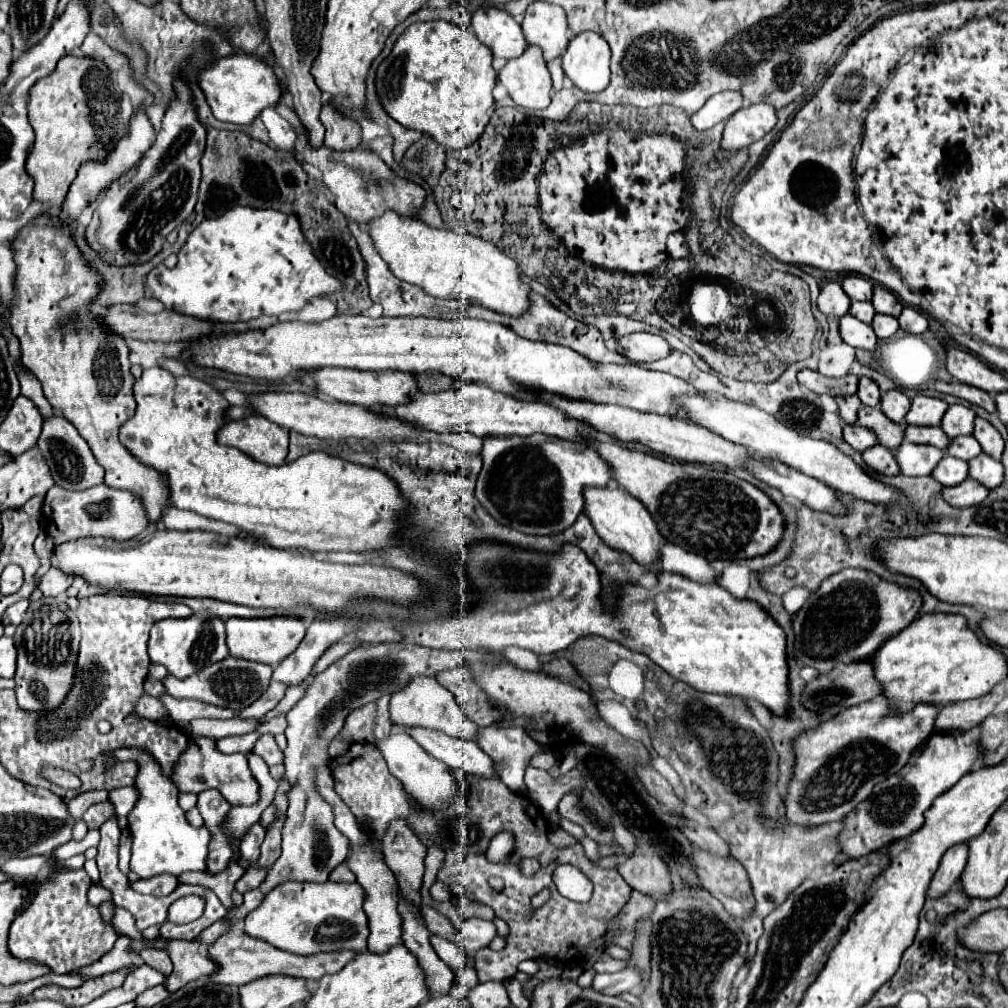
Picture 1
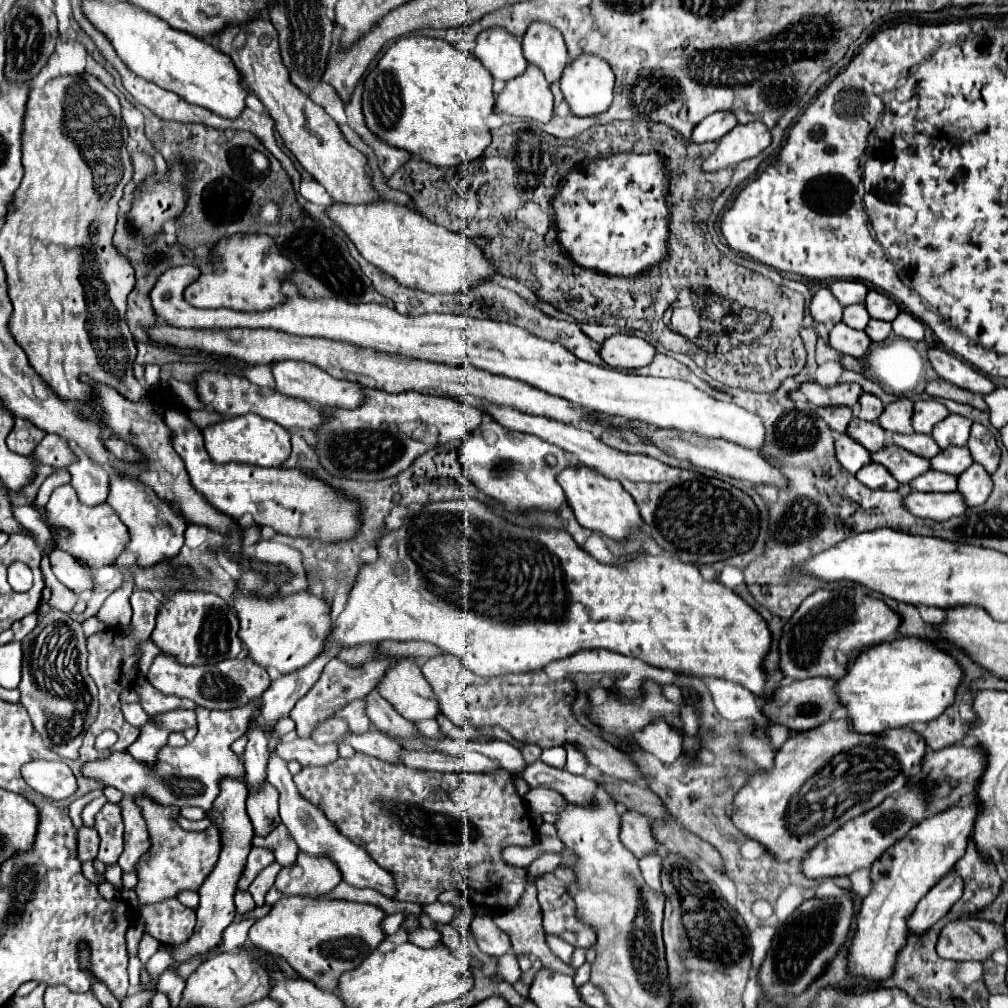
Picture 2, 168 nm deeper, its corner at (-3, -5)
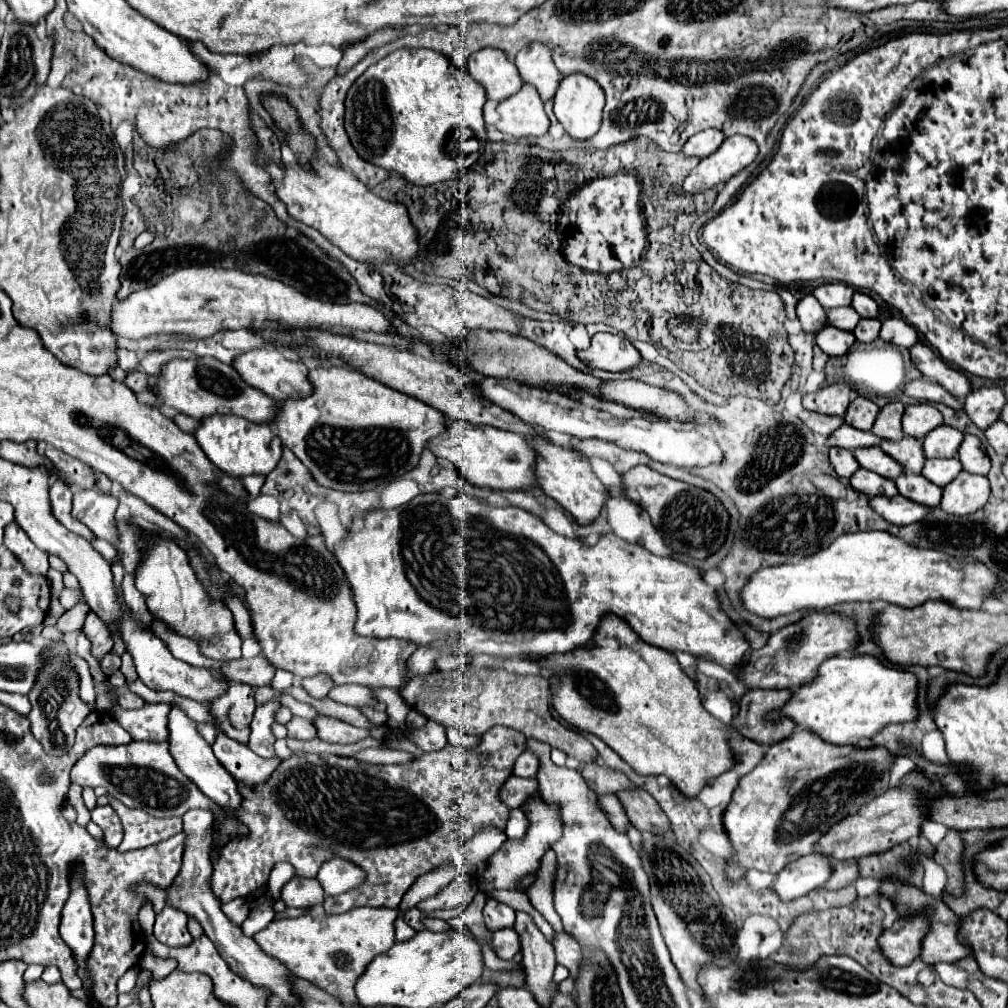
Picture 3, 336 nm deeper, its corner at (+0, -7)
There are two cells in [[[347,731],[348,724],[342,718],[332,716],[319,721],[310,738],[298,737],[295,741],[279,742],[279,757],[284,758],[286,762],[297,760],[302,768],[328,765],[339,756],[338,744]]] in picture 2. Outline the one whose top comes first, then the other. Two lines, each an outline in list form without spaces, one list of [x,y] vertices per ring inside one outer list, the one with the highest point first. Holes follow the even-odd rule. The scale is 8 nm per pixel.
[[[332,716],[324,721],[319,721],[312,730],[311,737],[315,743],[336,743],[339,744],[343,734],[349,731],[348,724],[342,718]]]
[[[298,737],[295,741],[279,742],[278,754],[286,762],[297,760],[304,768],[333,763],[339,756],[339,749],[336,743],[319,744],[312,739]]]

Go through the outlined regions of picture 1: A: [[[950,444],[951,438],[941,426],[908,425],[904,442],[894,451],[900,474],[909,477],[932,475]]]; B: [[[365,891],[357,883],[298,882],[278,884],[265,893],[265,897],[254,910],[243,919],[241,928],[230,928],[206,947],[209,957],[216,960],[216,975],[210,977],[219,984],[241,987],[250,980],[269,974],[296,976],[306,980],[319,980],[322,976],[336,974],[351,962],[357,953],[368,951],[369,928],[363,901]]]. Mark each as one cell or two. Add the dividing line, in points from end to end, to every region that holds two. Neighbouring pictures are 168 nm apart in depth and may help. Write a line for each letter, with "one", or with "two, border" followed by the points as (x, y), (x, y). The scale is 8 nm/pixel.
A: two, border (904, 441), (929, 444), (945, 451)
B: two, border (242, 930), (280, 949), (301, 955), (338, 949), (351, 949), (357, 952)

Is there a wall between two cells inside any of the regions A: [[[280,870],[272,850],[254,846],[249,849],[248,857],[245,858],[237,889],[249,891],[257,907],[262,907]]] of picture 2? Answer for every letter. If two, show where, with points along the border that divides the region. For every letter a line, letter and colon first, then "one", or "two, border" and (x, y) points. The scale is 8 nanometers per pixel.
A: two, border (274, 862), (271, 862), (253, 879), (247, 890)

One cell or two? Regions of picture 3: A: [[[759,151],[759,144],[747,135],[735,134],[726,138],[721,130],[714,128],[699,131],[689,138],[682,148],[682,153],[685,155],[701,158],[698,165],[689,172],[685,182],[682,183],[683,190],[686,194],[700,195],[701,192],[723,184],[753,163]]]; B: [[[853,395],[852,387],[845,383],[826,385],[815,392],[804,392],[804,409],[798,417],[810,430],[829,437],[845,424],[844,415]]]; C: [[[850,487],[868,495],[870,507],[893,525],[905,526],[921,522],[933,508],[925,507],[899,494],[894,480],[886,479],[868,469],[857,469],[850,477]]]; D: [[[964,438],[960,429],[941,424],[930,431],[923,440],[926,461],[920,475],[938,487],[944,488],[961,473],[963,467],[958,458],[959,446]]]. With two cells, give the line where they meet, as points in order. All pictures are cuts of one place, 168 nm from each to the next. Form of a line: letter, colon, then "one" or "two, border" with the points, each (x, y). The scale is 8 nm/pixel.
A: two, border (725, 137), (718, 147), (710, 154), (701, 158)
B: two, border (804, 409), (824, 414), (843, 417)
C: two, border (898, 494), (893, 496), (876, 495), (870, 498)
D: two, border (957, 456), (941, 457), (926, 458)

